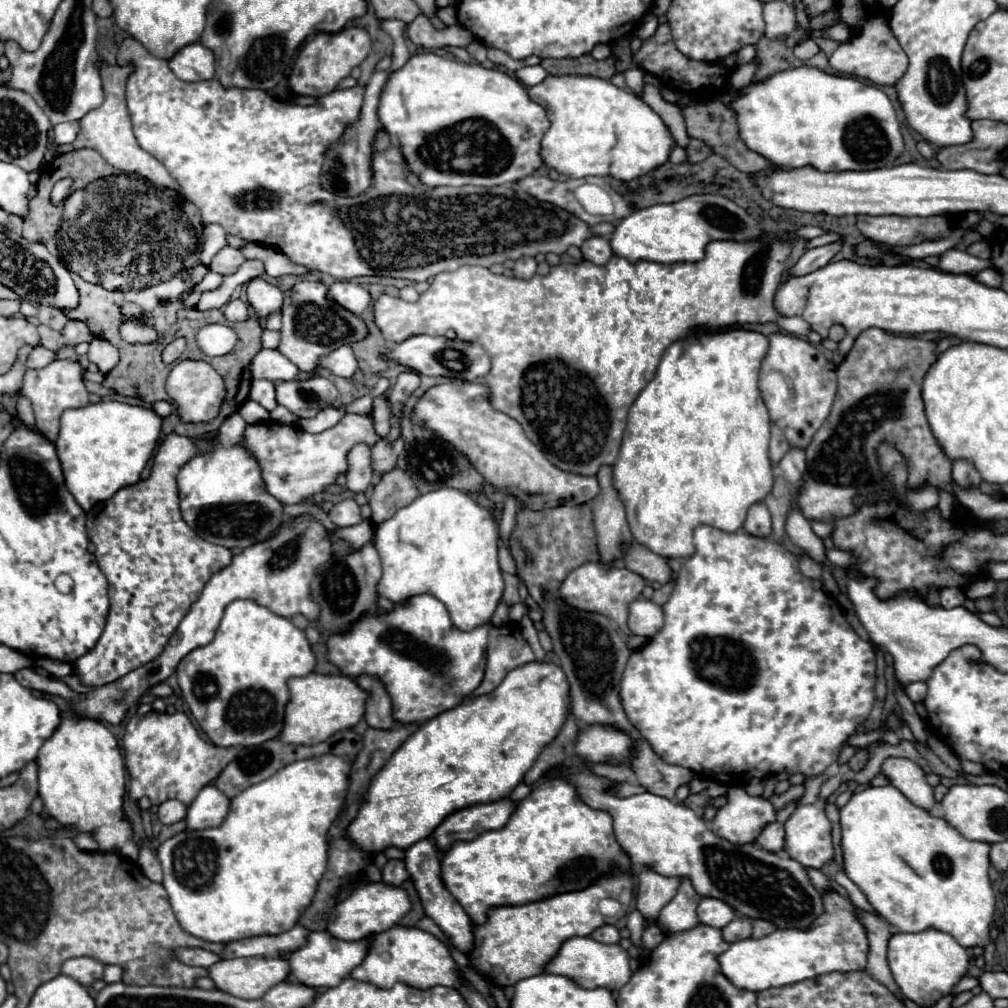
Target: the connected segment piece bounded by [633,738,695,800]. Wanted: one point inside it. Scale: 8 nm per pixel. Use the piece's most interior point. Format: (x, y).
(652, 773)

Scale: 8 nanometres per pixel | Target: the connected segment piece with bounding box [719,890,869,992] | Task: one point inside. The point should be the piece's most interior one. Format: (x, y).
(836, 942)

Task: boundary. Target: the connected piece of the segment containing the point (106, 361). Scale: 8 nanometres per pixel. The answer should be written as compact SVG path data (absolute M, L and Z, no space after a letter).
M93 338L91 344L89 344L87 358L89 358L89 362L97 364L99 372L107 374L109 370L113 370L117 366L117 362L119 362L119 350L111 342L107 342L103 338Z

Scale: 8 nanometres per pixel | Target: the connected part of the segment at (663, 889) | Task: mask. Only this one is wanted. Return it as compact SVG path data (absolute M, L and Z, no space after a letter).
M643 866L639 874L639 894L637 894L637 908L639 912L649 918L657 920L661 908L673 898L679 886L679 878L669 878L657 874L653 868Z

